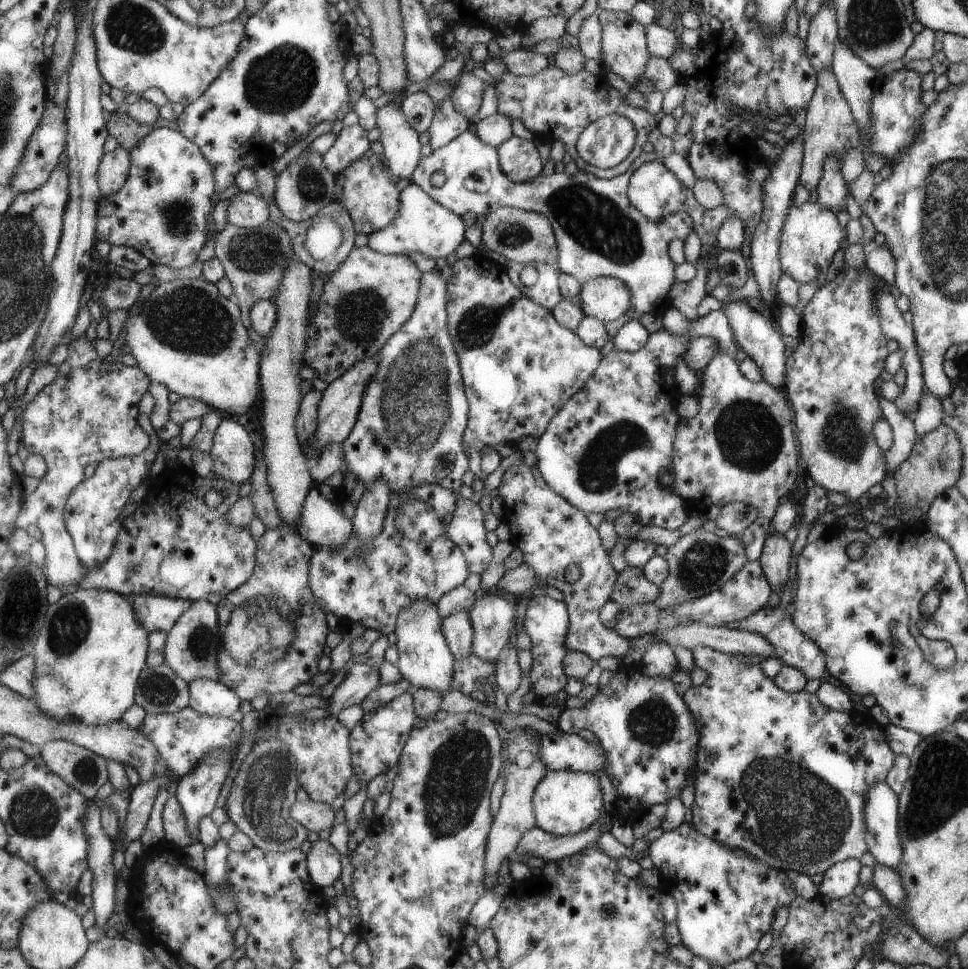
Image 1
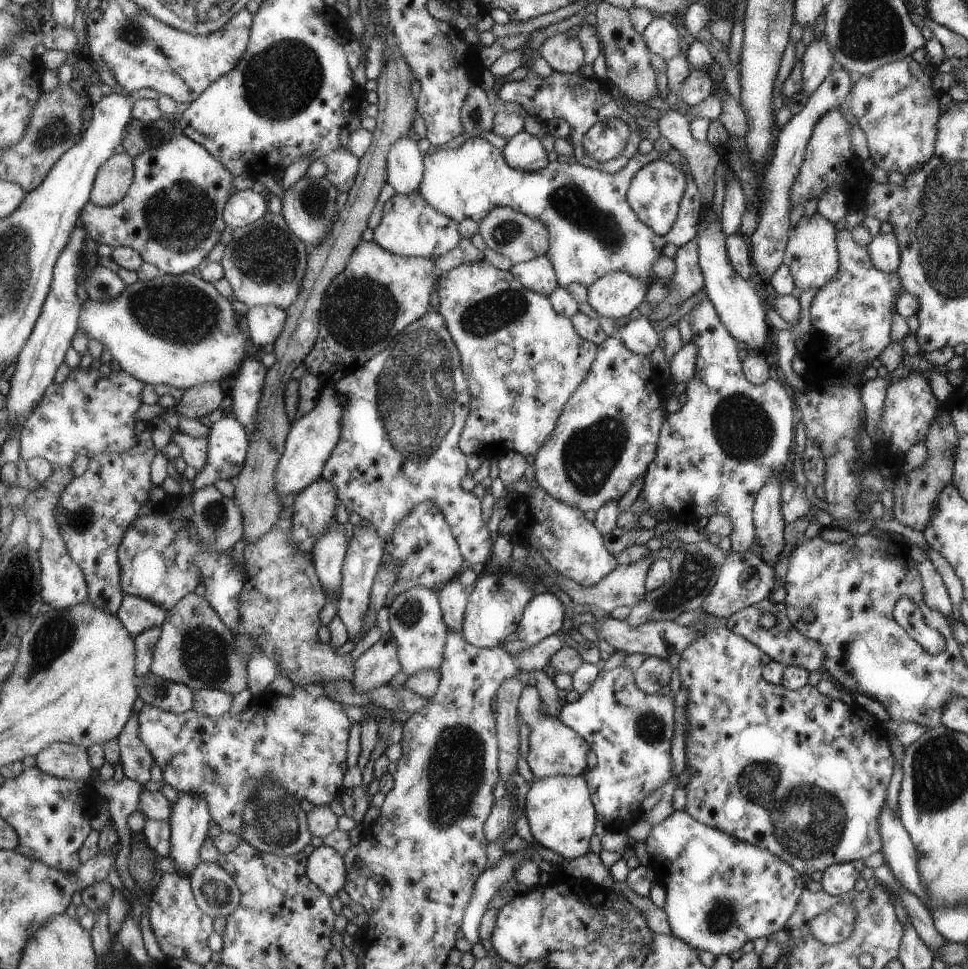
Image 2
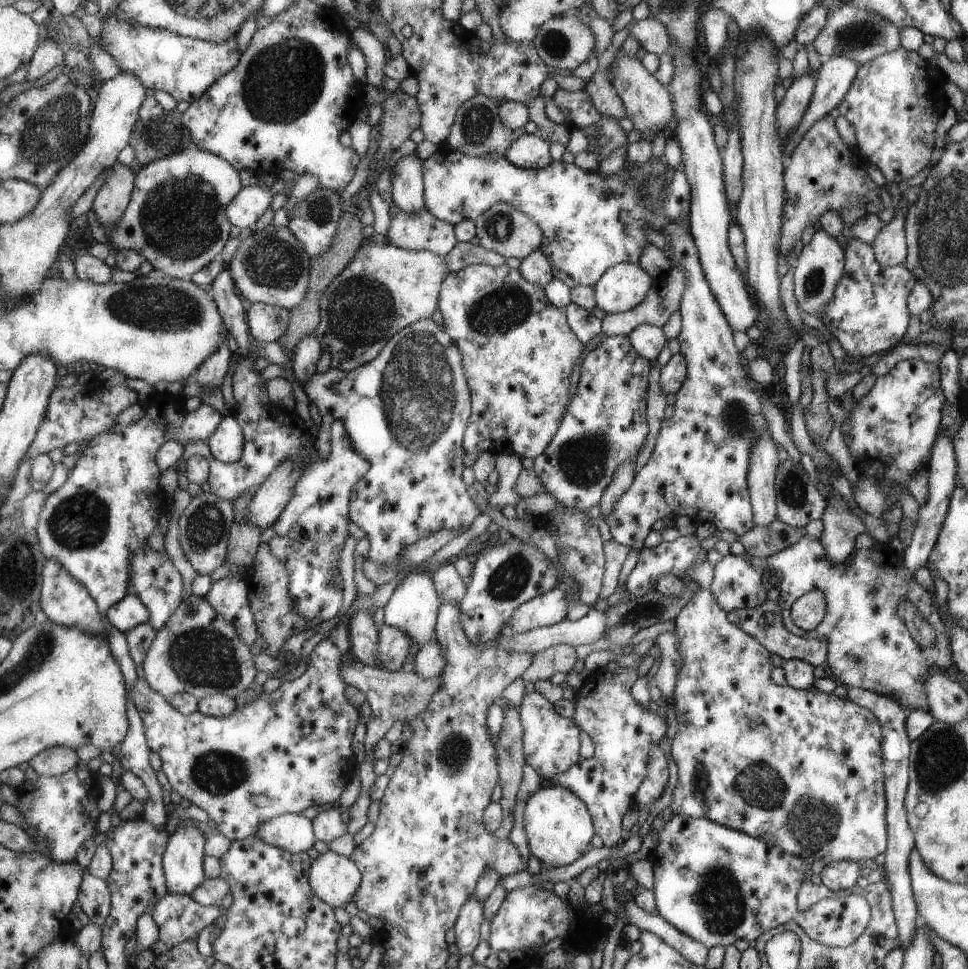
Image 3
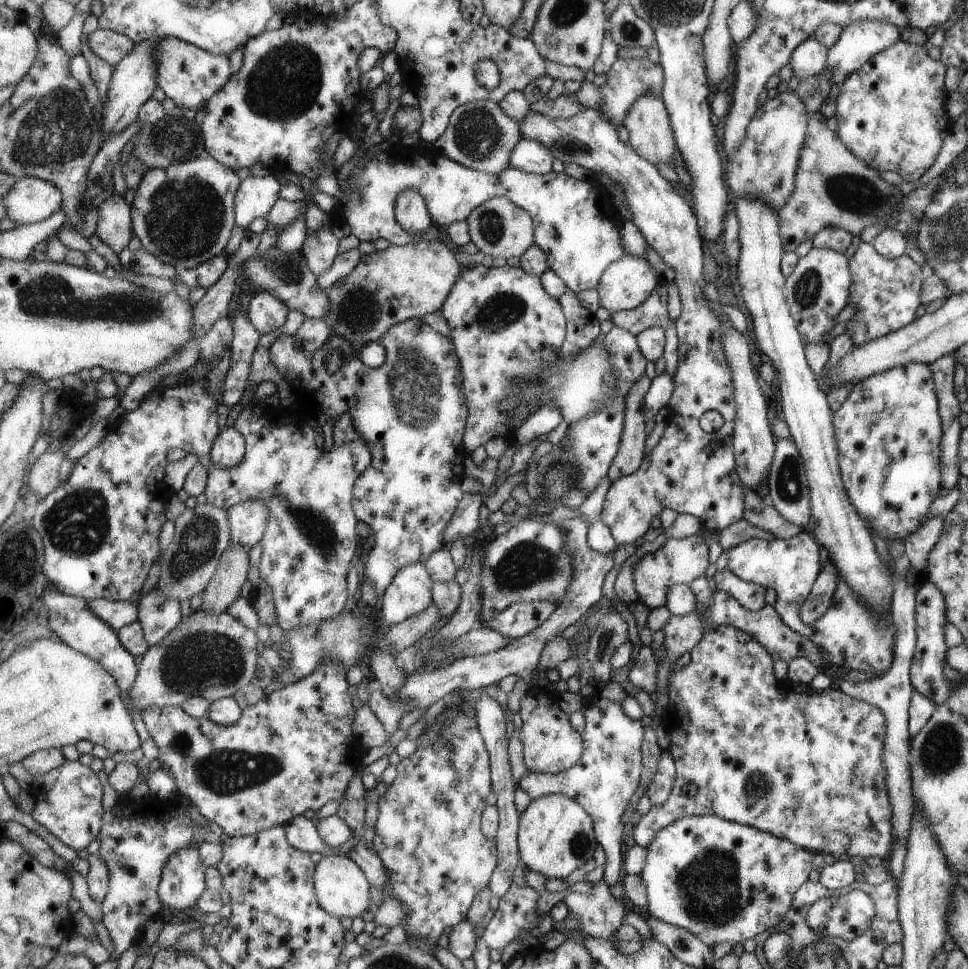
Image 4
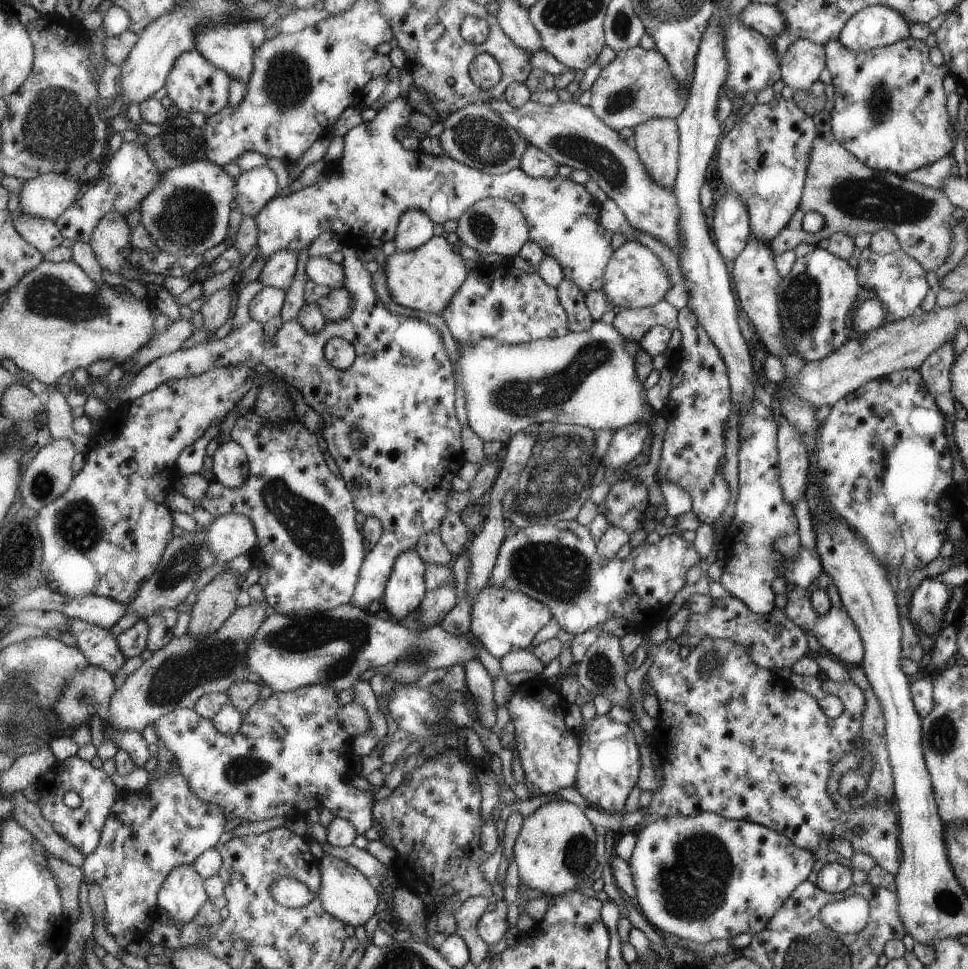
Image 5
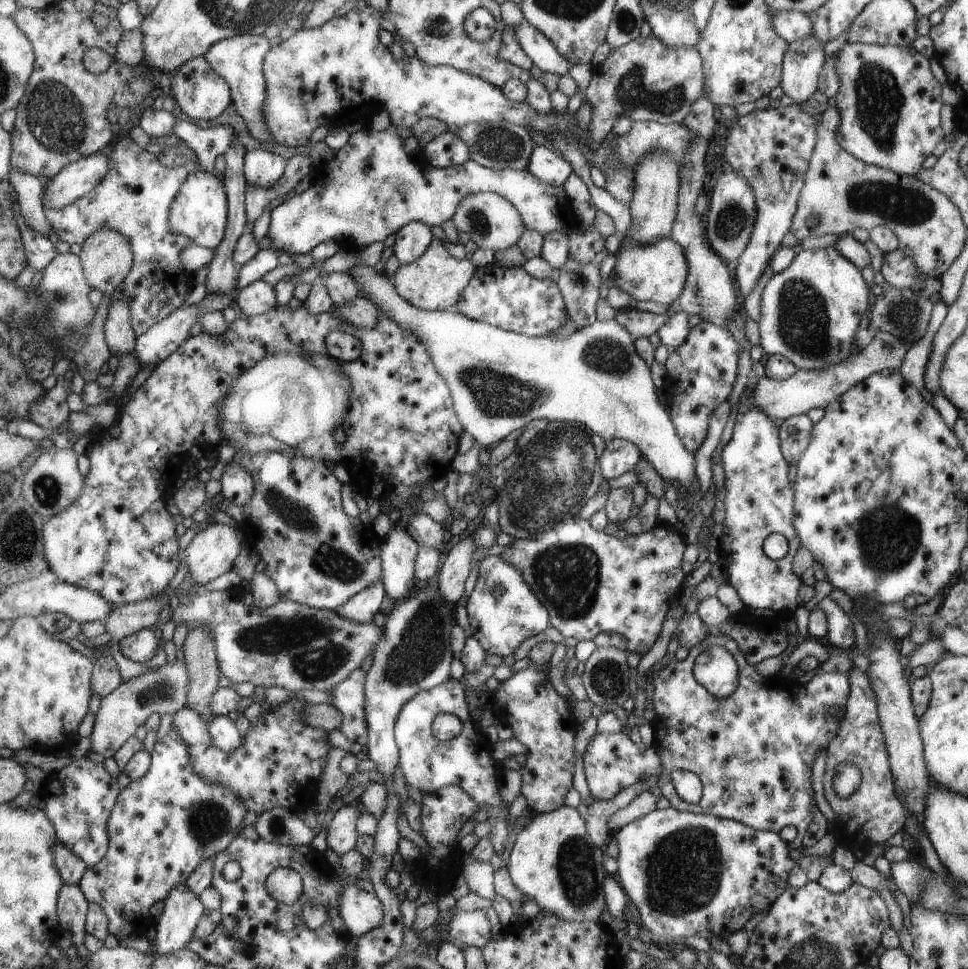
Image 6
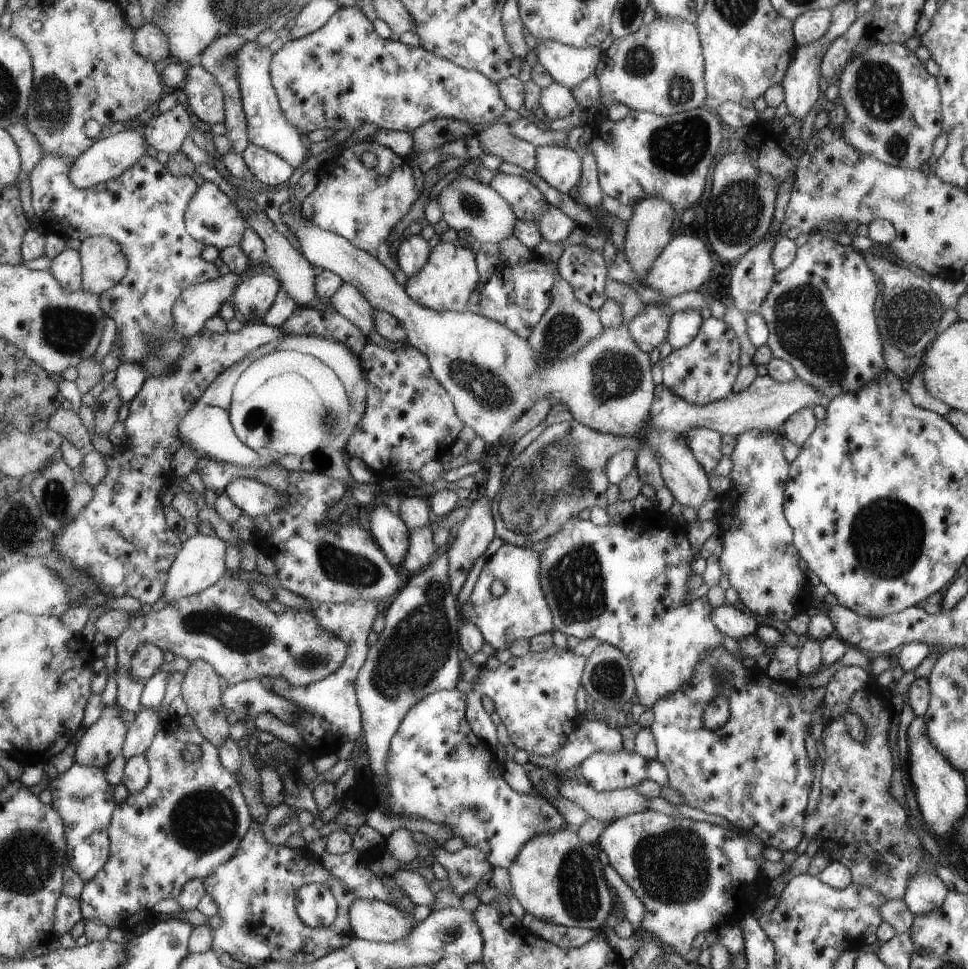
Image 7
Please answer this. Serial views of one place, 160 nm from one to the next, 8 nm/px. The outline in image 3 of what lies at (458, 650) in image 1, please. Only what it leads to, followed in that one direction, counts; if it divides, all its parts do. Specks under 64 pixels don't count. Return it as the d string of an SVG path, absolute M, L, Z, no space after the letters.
M452 560L441 564L438 569L433 569L430 577L434 581L434 589L442 603L452 603L459 605L464 597L466 587L463 579L457 575L452 565Z

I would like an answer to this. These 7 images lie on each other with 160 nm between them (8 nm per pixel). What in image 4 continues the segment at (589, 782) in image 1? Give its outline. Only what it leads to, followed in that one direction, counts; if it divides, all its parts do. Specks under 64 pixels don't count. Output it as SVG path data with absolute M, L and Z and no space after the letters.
M551 793L532 799L518 816L516 843L520 865L539 872L545 879L563 880L585 864L595 850L597 842L593 838L591 819L583 807L567 795Z

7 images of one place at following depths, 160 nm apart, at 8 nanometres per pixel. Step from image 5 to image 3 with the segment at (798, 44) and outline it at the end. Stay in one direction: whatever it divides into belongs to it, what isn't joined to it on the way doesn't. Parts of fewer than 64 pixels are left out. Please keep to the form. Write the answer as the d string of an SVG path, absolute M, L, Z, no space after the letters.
M843 5L837 10L828 11L827 22L823 25L823 30L815 35L812 45L821 56L831 58L847 52L857 44L859 46L859 62L867 64L872 58L901 47L898 30L899 28L892 22L881 18L873 11L869 12L867 9Z

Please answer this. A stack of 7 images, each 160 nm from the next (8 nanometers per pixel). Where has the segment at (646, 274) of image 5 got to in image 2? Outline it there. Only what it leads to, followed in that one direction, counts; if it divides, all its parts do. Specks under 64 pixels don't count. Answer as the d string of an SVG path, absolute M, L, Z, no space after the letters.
M611 271L586 287L586 301L601 317L618 319L645 300L646 290L645 283L630 274Z

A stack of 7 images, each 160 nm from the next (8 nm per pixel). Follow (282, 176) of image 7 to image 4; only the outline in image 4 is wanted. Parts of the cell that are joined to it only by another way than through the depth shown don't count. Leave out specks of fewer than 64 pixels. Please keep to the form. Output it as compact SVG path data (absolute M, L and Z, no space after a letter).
M274 174L247 176L235 193L235 224L246 229L254 218L263 217L277 201L280 189Z

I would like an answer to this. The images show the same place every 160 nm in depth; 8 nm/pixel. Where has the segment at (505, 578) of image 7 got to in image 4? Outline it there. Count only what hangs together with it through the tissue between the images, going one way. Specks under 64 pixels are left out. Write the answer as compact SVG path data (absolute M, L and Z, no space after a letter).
M550 600L519 601L506 606L485 627L499 631L510 640L531 632L545 622L557 608Z

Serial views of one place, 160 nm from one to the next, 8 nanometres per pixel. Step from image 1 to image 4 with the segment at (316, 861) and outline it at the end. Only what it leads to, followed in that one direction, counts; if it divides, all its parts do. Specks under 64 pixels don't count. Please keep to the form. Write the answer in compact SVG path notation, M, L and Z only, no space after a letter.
M325 855L314 868L314 893L319 906L327 914L337 918L348 916L353 919L367 910L370 902L370 883L365 872L353 860L342 855Z

